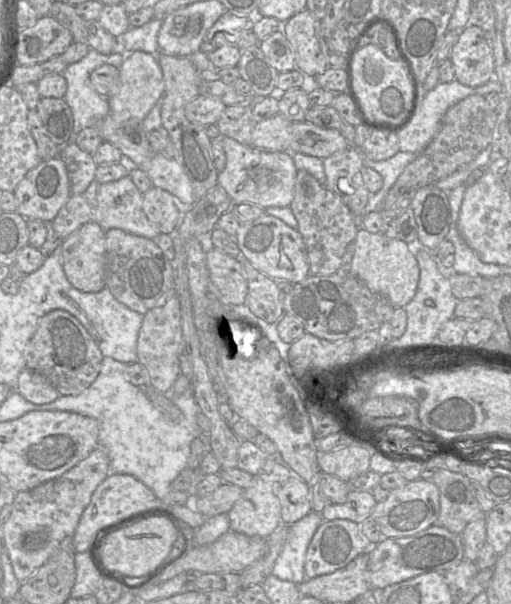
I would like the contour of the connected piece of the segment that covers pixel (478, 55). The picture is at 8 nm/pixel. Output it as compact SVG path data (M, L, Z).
M466 26L460 31L449 59L454 66L455 79L463 85L478 87L495 78L492 47L479 26Z

